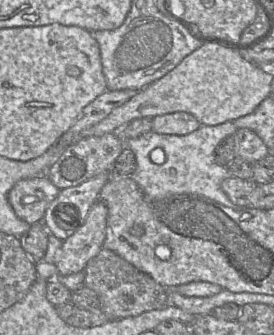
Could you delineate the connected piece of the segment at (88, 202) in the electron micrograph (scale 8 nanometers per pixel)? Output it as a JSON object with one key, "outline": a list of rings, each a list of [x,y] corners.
{"outline":[[[106,171],[77,186],[59,190],[43,217],[48,232],[61,241],[69,238],[85,222],[90,208],[99,200],[100,191],[110,178],[110,171]]]}

